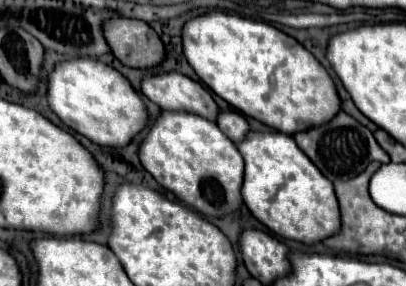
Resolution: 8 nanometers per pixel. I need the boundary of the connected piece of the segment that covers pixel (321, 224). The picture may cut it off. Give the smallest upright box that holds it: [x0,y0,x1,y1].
[237,131,341,245]

